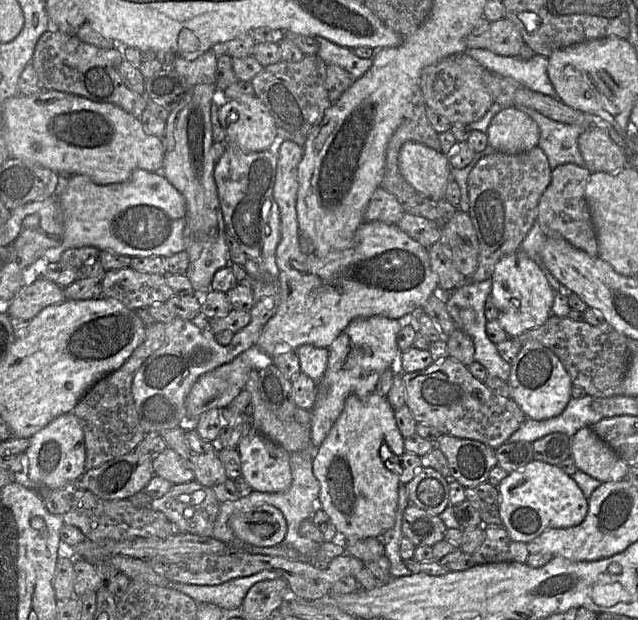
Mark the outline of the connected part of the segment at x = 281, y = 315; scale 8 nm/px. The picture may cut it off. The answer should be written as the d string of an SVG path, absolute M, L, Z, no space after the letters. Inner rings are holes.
M291 140L282 142L273 188L280 213L280 241L276 249L278 305L256 343L270 358L296 351L305 344L329 348L356 318L382 316L405 321L422 311L439 285L438 275L430 265L428 249L395 224L363 222L356 231L353 247L333 251L323 258L302 253L296 211L298 167L302 156L303 147ZM292 260L302 264L302 271L292 267Z

